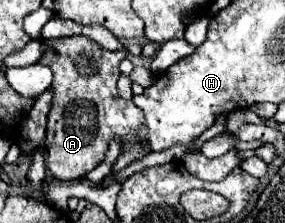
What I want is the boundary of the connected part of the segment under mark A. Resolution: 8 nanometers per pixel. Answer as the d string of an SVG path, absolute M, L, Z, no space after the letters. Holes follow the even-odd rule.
M72 35L72 37L58 37L58 39L42 39L44 51L38 63L48 65L54 73L54 81L50 85L50 91L54 93L50 113L48 113L48 129L46 129L46 165L51 173L64 182L76 181L84 178L84 173L98 167L108 151L108 143L112 139L126 139L136 129L136 149L124 149L114 161L112 171L120 171L132 161L142 159L146 153L150 153L148 141L146 141L146 123L140 109L118 95L116 81L120 77L120 61L128 57L126 51L104 51L98 47L96 41ZM78 51L86 51L96 67L98 73L92 77L78 75L74 67L74 57Z

